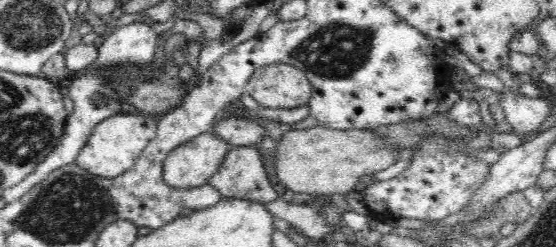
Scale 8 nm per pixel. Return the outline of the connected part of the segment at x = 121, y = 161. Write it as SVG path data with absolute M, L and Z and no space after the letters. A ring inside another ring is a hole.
M119 113L104 119L93 128L93 133L89 135L89 141L85 143L85 147L81 148L75 164L101 178L114 179L118 175L125 174L135 166L135 162L147 147L148 142L155 139L157 121L158 116L141 113L138 115Z

